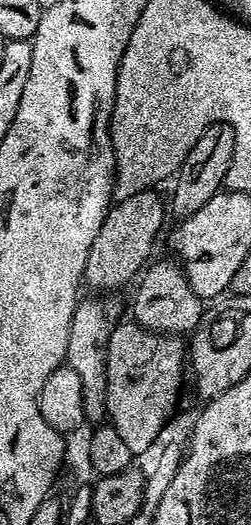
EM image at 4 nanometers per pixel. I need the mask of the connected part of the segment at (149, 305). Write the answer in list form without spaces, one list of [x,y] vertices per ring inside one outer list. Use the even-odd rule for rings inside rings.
[[[152,261],[138,275],[139,287],[135,290],[135,299],[131,302],[130,317],[144,330],[153,330],[157,334],[183,336],[194,330],[201,320],[205,309],[204,299],[193,292],[182,265],[171,262]],[[175,265],[175,266],[174,266]],[[184,333],[184,334],[183,334]]]

